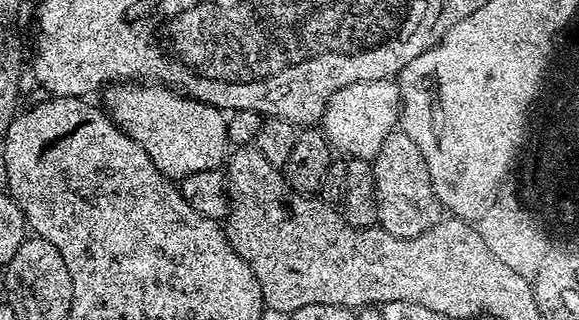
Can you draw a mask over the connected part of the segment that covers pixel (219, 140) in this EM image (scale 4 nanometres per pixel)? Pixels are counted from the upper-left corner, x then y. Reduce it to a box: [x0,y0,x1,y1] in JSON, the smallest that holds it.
[101,83,227,177]

